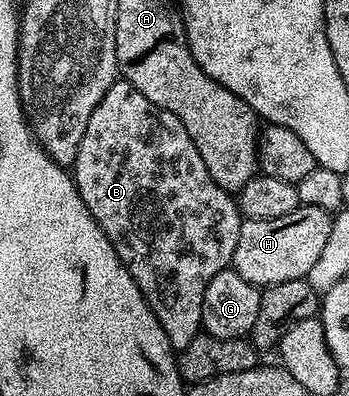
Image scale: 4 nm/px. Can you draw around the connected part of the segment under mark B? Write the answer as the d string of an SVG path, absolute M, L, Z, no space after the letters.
M116 80L111 85L109 92L105 92L101 104L97 104L93 116L89 116L89 128L85 128L85 136L77 148L73 177L81 200L85 200L85 208L89 208L89 212L93 216L93 220L97 220L101 232L105 232L105 236L113 244L121 264L125 264L125 268L129 272L129 276L133 276L137 288L141 288L153 316L157 316L161 328L165 328L165 336L169 336L172 350L178 352L189 348L192 340L203 330L205 288L209 288L209 280L213 280L213 276L217 276L217 272L231 266L233 252L237 248L241 215L236 199L228 191L222 190L213 180L213 176L209 176L209 168L205 168L205 160L201 160L201 152L197 152L193 140L189 140L189 132L185 132L181 120L177 120L177 116L173 116L173 112L165 112L154 106L149 100L145 100L145 96L141 96L141 92L137 92L137 88L133 88L122 80Z

